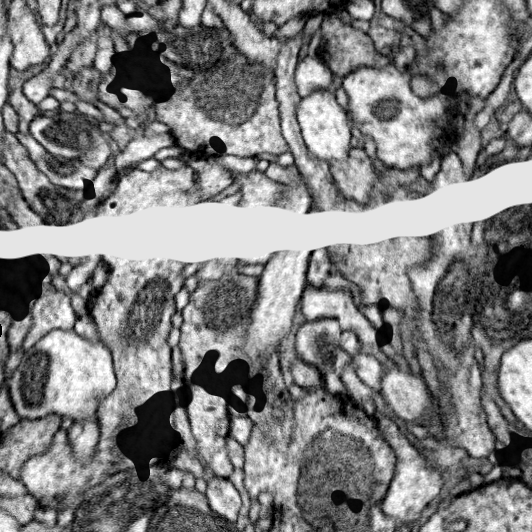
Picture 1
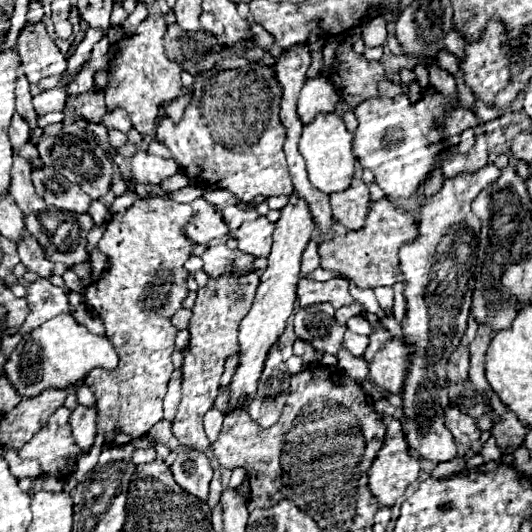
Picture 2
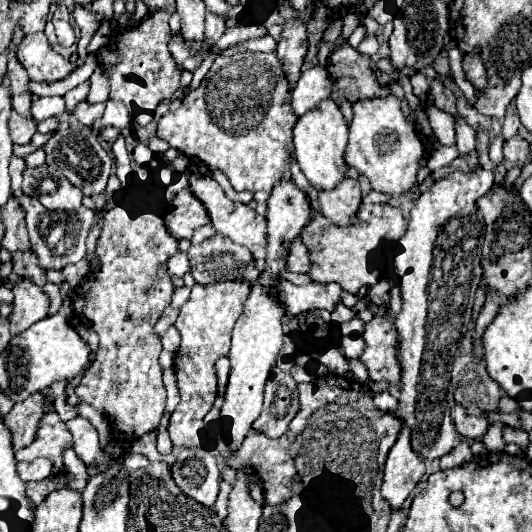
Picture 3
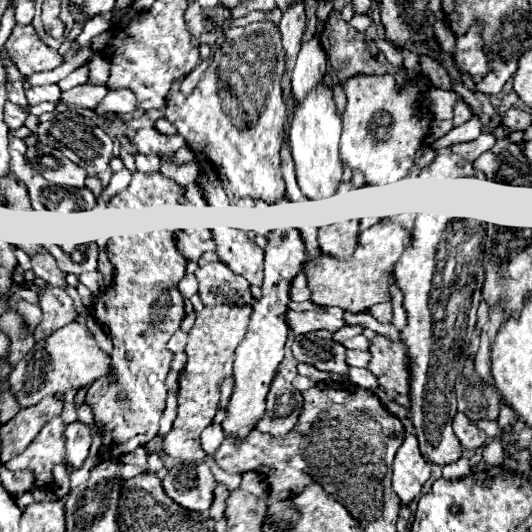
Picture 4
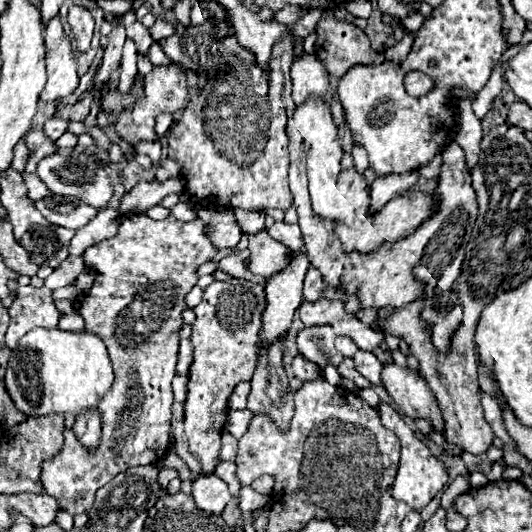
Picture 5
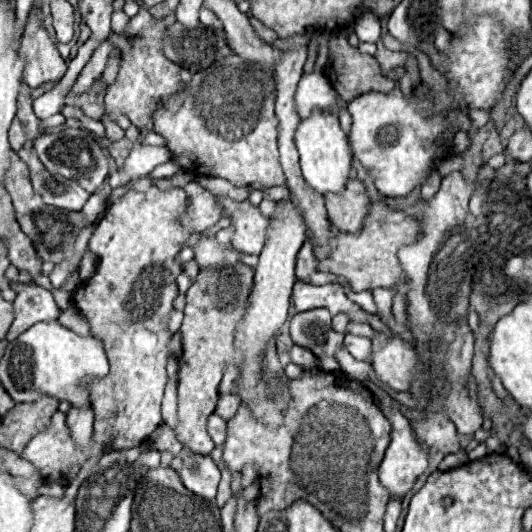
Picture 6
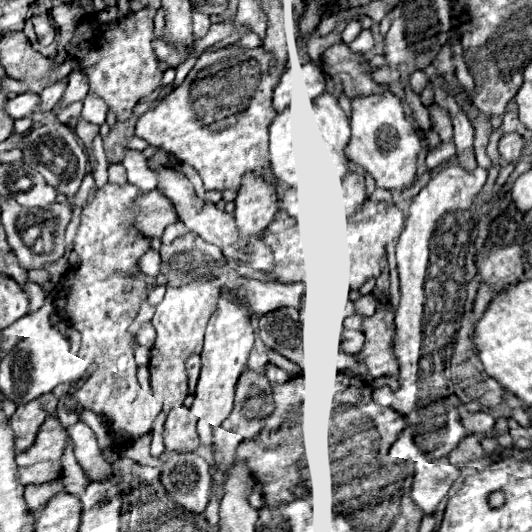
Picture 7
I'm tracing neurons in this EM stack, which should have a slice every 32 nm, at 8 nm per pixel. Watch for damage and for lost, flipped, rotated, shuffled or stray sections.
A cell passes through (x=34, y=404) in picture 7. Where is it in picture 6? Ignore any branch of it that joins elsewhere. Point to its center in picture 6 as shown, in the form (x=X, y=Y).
(x=13, y=431)

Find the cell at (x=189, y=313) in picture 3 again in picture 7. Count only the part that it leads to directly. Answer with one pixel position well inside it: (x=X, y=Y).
(x=180, y=321)

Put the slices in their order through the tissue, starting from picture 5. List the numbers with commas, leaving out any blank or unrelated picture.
5, 1, 6, 2, 4, 3, 7

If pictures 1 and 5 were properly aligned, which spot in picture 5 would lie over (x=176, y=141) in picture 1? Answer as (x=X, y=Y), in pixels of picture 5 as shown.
(x=187, y=185)

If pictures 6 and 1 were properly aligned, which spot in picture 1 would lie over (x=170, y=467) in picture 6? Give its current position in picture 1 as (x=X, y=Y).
(x=193, y=487)

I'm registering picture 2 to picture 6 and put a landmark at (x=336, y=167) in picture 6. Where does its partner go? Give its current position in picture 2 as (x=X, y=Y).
(x=342, y=169)

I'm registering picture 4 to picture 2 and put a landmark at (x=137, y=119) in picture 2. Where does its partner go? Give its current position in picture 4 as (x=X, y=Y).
(x=144, y=98)

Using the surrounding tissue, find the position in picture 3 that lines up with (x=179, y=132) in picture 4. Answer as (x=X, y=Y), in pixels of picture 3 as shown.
(x=170, y=146)

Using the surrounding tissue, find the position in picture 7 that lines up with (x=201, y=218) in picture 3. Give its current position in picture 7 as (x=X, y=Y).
(x=172, y=216)

